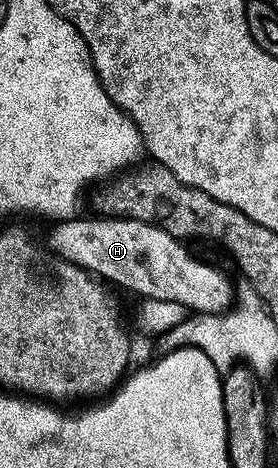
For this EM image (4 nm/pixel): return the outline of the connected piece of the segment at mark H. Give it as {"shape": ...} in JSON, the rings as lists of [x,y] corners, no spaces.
{"shape":[[[98,215],[90,219],[74,218],[55,222],[46,240],[47,247],[62,259],[141,298],[176,301],[196,313],[222,313],[233,306],[235,288],[231,278],[196,259],[167,230],[139,219]]]}

